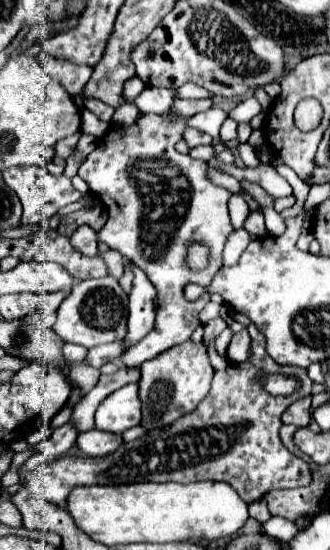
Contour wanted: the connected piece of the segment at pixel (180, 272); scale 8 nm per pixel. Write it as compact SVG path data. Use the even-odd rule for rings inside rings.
M171 111L169 115L171 117L163 117L155 113L139 113L133 125L113 127L97 145L97 149L89 153L89 157L79 167L79 177L89 185L91 195L99 197L105 203L109 213L107 223L99 231L99 241L107 243L111 249L119 251L123 257L127 257L137 267L141 267L149 277L149 281L153 283L153 287L157 289L157 323L147 337L143 337L131 351L125 351L121 355L121 363L127 367L139 367L143 361L157 357L169 347L185 343L191 337L191 333L199 327L201 323L199 313L209 303L209 295L203 295L197 301L189 303L183 293L185 285L197 283L207 287L211 283L213 275L223 265L223 245L227 241L227 235L233 231L227 211L227 199L231 197L231 193L209 181L205 161L191 159L189 155L181 155L179 151L175 151L175 143L183 139L183 131L187 129L187 123L183 115L179 115L177 111ZM187 239L199 239L211 249L211 263L205 271L193 273L183 265Z

